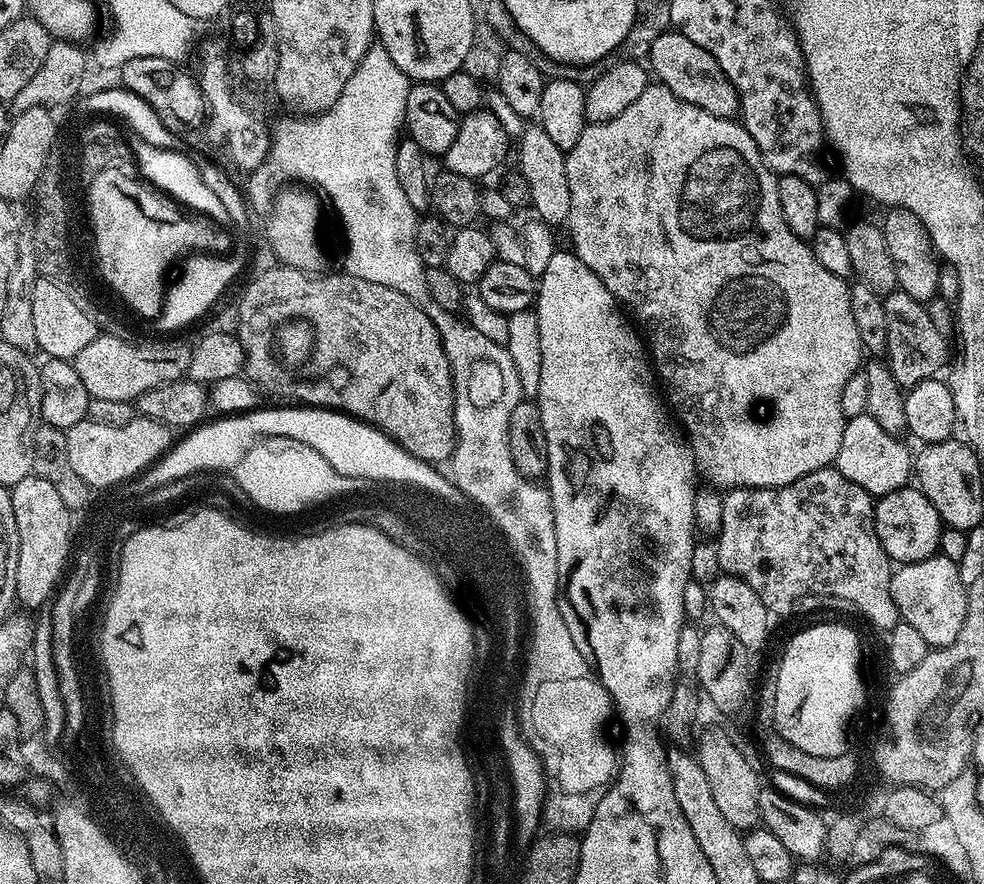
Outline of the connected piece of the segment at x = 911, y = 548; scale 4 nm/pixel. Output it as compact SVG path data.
M905 486L879 497L875 501L874 511L876 513L876 537L878 537L881 546L886 550L889 560L899 562L900 564L913 564L919 560L925 560L937 555L939 548L936 547L940 544L942 521L938 510L934 510L931 502L920 493L919 487Z

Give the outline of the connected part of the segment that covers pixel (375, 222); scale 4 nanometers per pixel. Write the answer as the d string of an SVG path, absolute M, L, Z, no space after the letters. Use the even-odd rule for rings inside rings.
M379 42L373 43L371 47L368 47L360 61L356 63L354 74L350 74L346 86L342 86L342 94L338 94L338 102L334 102L329 108L325 108L319 113L324 120L320 119L320 124L296 124L296 132L292 132L292 136L288 136L288 140L296 140L296 144L292 144L292 148L296 148L296 156L284 156L284 160L300 160L300 172L304 172L300 180L303 180L305 176L316 176L312 184L325 197L328 195L332 199L332 204L336 207L341 222L344 223L344 236L348 239L348 253L344 256L344 264L348 267L345 268L347 275L354 278L366 278L366 282L378 282L378 286L390 286L390 290L398 290L398 294L406 294L406 298L421 305L425 314L434 322L440 335L440 341L444 343L446 358L452 371L452 394L456 398L456 442L462 442L462 452L464 452L468 440L472 440L470 436L476 434L482 440L490 438L490 446L486 446L486 448L490 452L492 462L490 464L478 462L478 468L482 468L484 478L488 476L484 480L488 484L482 486L481 505L494 512L502 520L502 525L504 522L536 520L534 526L538 526L540 534L548 534L549 514L544 516L546 518L544 524L540 522L540 518L522 516L526 512L532 512L532 516L534 516L538 510L528 508L520 500L516 482L506 482L508 478L510 480L522 479L518 478L516 467L510 458L510 450L506 450L508 442L502 442L502 440L508 440L510 410L514 410L514 406L518 406L518 402L522 399L518 370L514 370L514 358L510 358L505 345L490 342L490 338L484 337L479 330L474 330L474 326L468 323L467 319L442 310L433 300L428 298L428 287L424 277L426 269L422 258L418 258L418 250L416 249L418 214L410 206L406 194L402 194L402 186L398 186L398 170L396 169L396 145L401 139L404 128L406 94L409 87L408 76L402 70L398 70L394 58L390 58L384 45ZM508 488L514 488L514 494L516 494L514 498L518 498L516 506L512 510L512 516L504 516L508 512L498 510L496 508L498 504L494 504L494 502L508 498L506 496Z

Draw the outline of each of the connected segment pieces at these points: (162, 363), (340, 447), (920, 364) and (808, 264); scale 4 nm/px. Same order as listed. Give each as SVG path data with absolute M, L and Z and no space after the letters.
M107 334L97 335L96 340L76 356L74 363L78 378L82 378L82 386L86 386L91 399L139 401L146 390L154 390L154 386L181 379L188 371L192 348L188 344L162 343L166 342L133 342L131 339L120 339Z
M292 406L296 408L264 408L257 407L251 412L234 414L235 428L243 429L248 436L277 436L278 438L294 438L294 442L300 442L318 450L338 474L357 476L363 480L373 482L387 482L392 484L417 484L417 489L436 489L436 492L445 496L456 496L452 492L452 481L447 475L439 471L439 467L433 466L427 460L414 458L403 448L381 432L373 428L371 424L357 420L355 416L335 411L331 408L318 408L315 406Z
M897 290L883 297L883 301L888 331L886 363L901 389L907 390L918 382L933 379L939 373L936 371L948 360L945 333L934 326L927 307L921 301L910 298L910 294Z
M649 82L646 90L642 90L641 96L631 106L626 106L626 110L622 110L622 114L618 114L618 118L610 118L610 122L585 126L582 130L582 138L578 138L578 146L574 146L566 153L564 165L566 166L568 185L570 186L570 214L566 221L566 228L572 231L573 245L571 244L571 247L574 249L576 257L590 271L598 274L598 278L606 286L606 290L610 290L612 297L623 305L633 317L636 315L640 319L638 328L646 341L646 348L650 353L650 363L655 375L658 377L659 383L662 385L663 391L664 388L668 391L666 400L670 405L671 411L675 415L676 412L680 415L681 421L679 420L679 423L682 425L682 428L682 423L684 423L685 429L683 428L683 431L686 433L688 443L692 446L692 453L696 456L696 467L699 475L703 479L705 476L709 480L707 482L709 485L715 486L720 490L731 490L734 488L781 488L787 484L798 482L798 478L802 478L806 474L835 465L838 446L842 446L842 434L844 433L844 425L846 423L846 417L842 414L842 390L846 390L846 382L850 382L850 378L855 372L861 371L862 368L862 364L860 364L862 349L860 339L858 338L858 326L855 324L854 314L850 310L850 298L852 297L850 284L845 277L838 274L830 274L830 270L826 270L826 266L822 266L822 262L818 262L818 258L814 258L814 250L811 243L803 240L798 234L794 234L794 230L790 230L790 226L786 226L786 222L782 218L782 202L778 202L777 177L771 168L767 168L764 165L758 146L754 142L754 138L750 138L750 134L745 130L743 123L727 116L706 114L706 110L702 110L685 100L680 100L678 94L674 94L674 90L670 90L664 84Z

